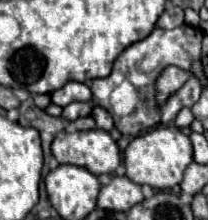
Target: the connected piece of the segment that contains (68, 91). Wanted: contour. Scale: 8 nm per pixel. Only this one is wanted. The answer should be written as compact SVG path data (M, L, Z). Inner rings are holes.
M71 81L65 87L51 93L51 103L59 105L59 107L65 107L65 105L69 105L73 101L91 101L91 91L89 91L89 87L85 83Z

